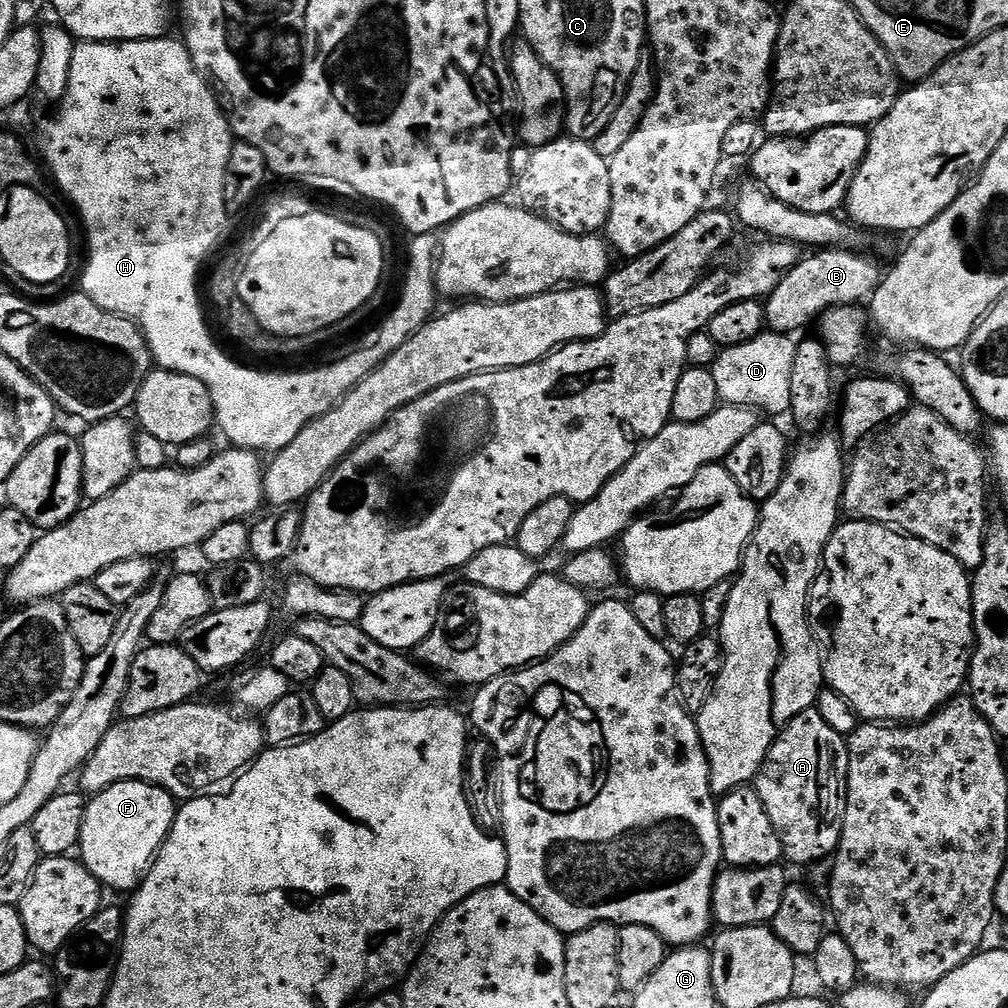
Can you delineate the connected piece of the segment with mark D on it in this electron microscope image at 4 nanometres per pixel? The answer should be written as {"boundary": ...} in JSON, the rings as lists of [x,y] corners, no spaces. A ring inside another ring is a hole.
{"boundary":[[[765,330],[750,342],[742,342],[742,346],[721,348],[713,362],[711,370],[714,374],[714,386],[718,386],[718,394],[725,405],[734,408],[750,408],[757,413],[769,412],[772,416],[780,416],[790,409],[790,374],[794,371],[794,354],[797,341],[783,332]]]}

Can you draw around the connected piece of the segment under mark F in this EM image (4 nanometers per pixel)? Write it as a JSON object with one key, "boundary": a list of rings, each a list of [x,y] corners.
{"boundary":[[[141,780],[118,782],[87,801],[78,856],[105,889],[131,893],[143,880],[176,817],[177,801],[157,784]]]}

